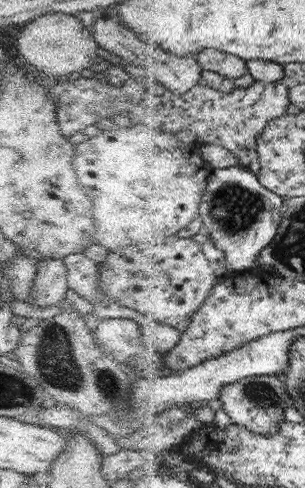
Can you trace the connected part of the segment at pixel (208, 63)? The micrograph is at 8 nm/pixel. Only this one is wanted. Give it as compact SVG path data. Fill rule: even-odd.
M202 50L197 53L196 58L205 69L221 73L232 79L244 77L246 73L249 73L248 61L224 50Z

